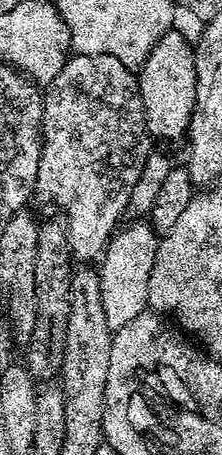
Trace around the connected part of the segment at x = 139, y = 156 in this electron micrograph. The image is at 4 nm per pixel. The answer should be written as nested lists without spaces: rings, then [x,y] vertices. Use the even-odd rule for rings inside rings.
[[[74,54],[43,92],[41,144],[32,202],[53,203],[63,215],[69,212],[65,203],[113,203],[113,222],[118,226],[153,146],[136,74],[111,55]]]

